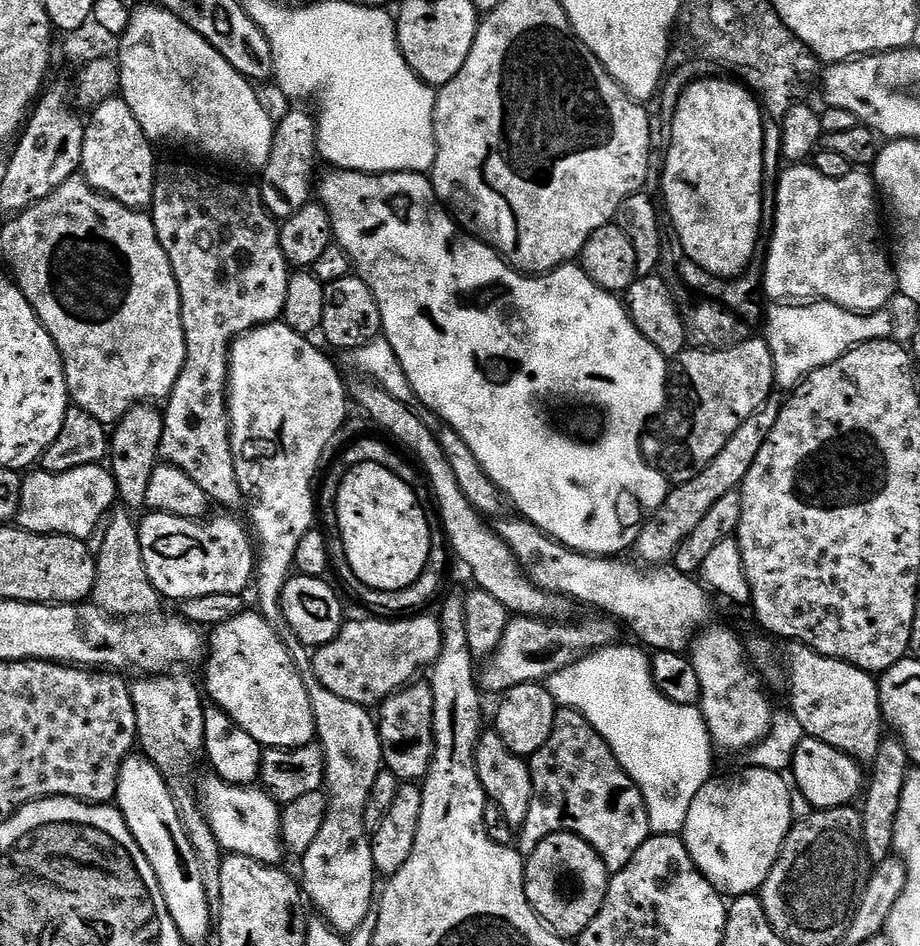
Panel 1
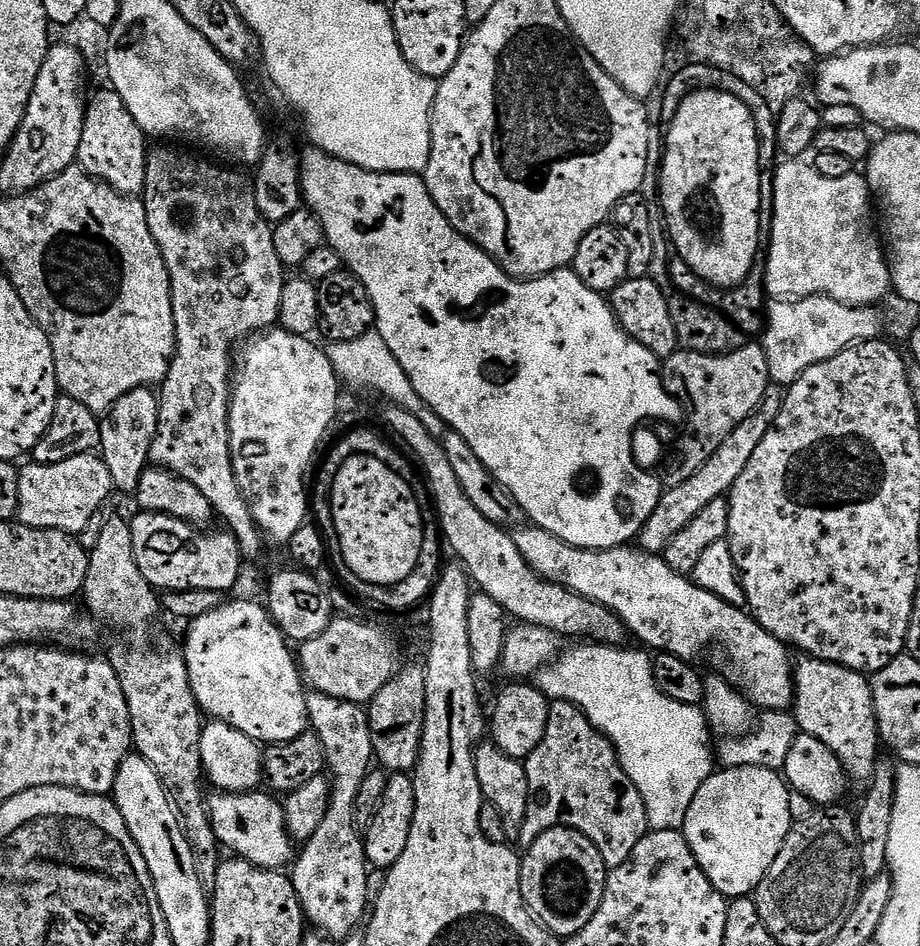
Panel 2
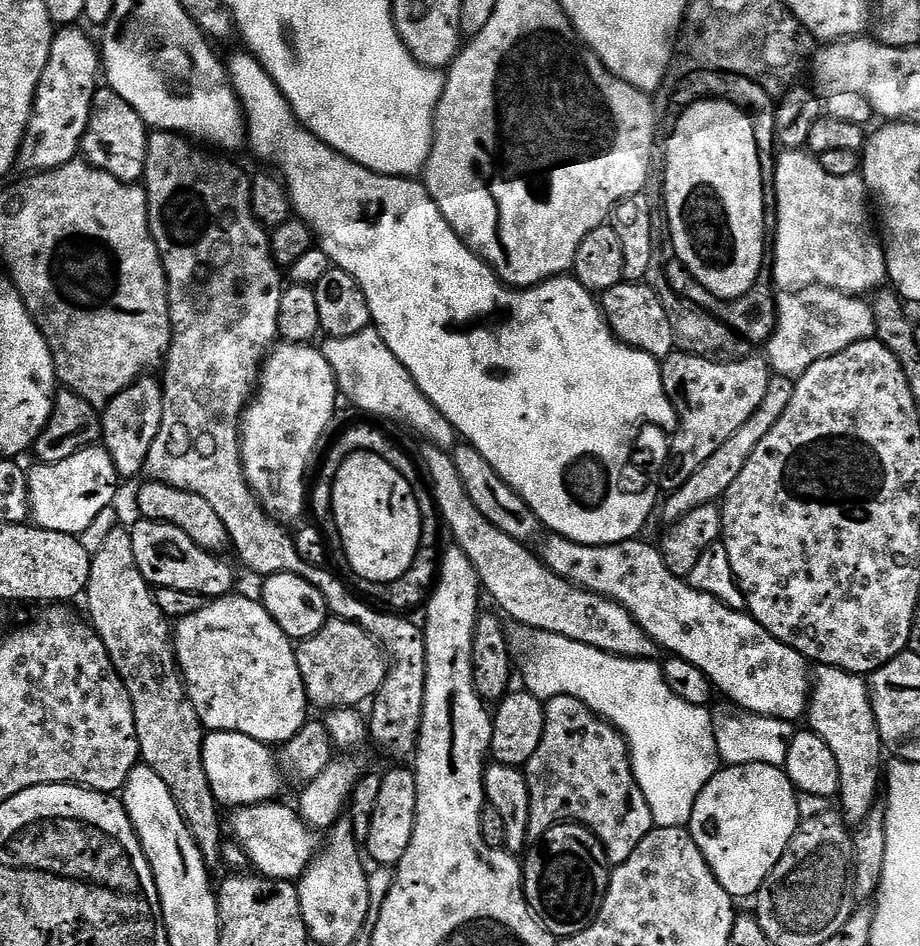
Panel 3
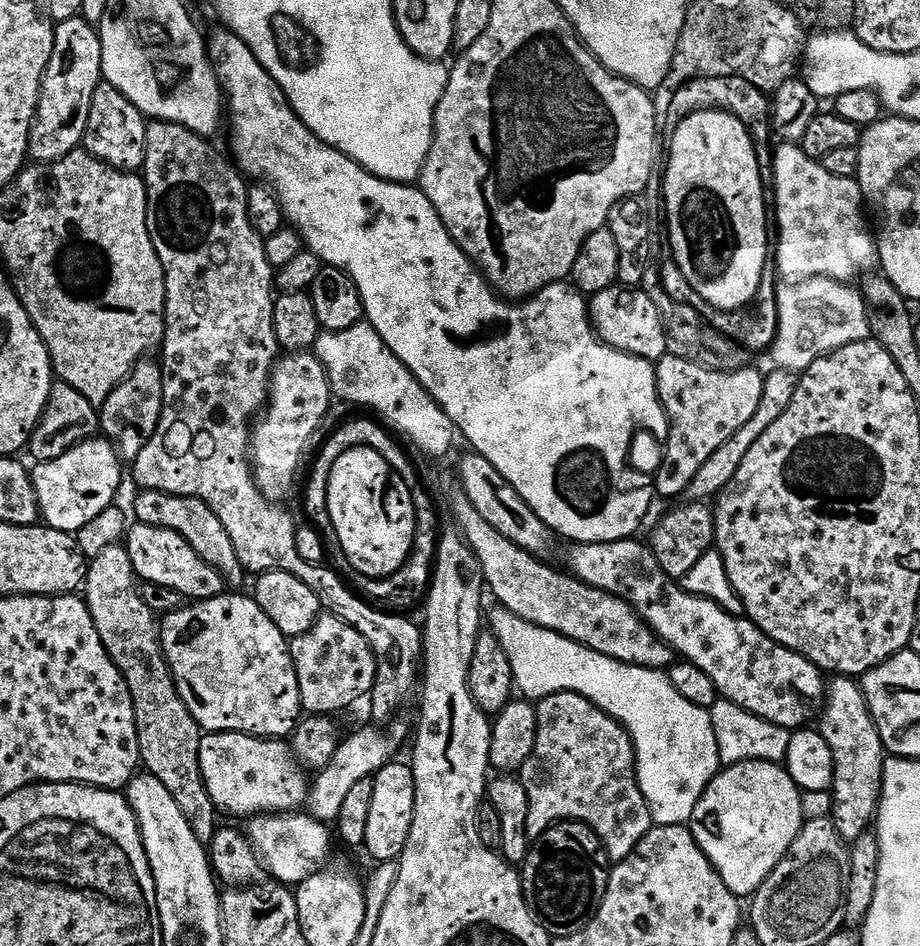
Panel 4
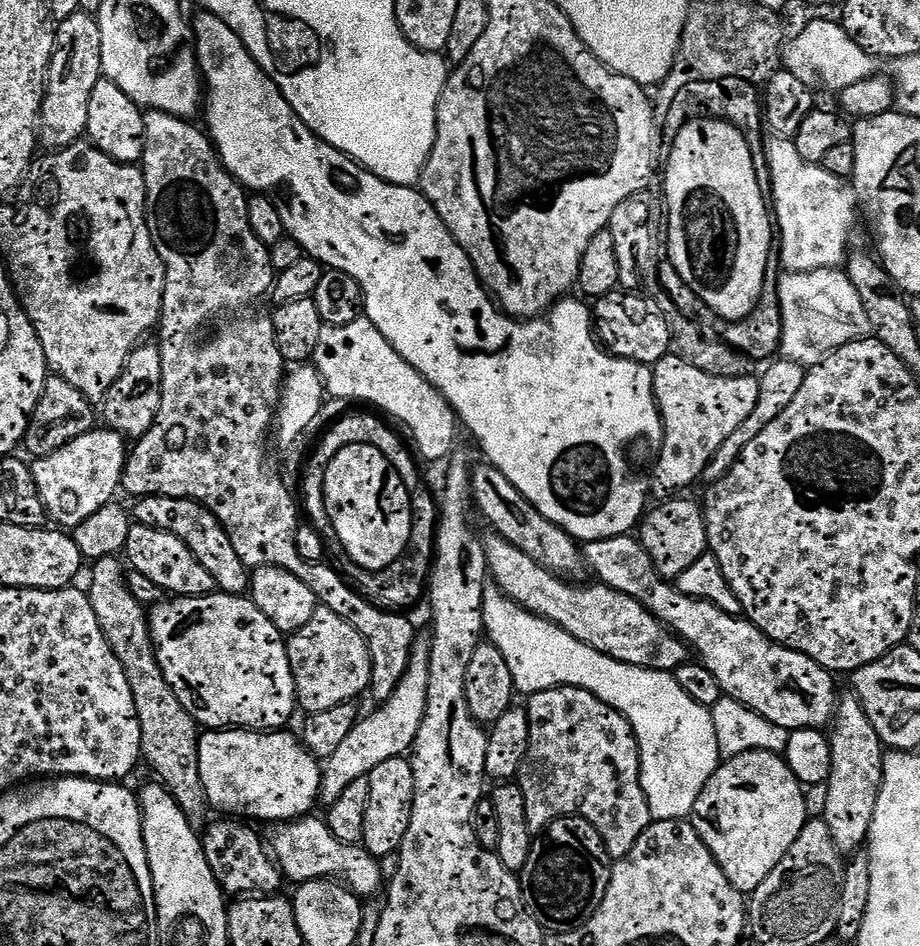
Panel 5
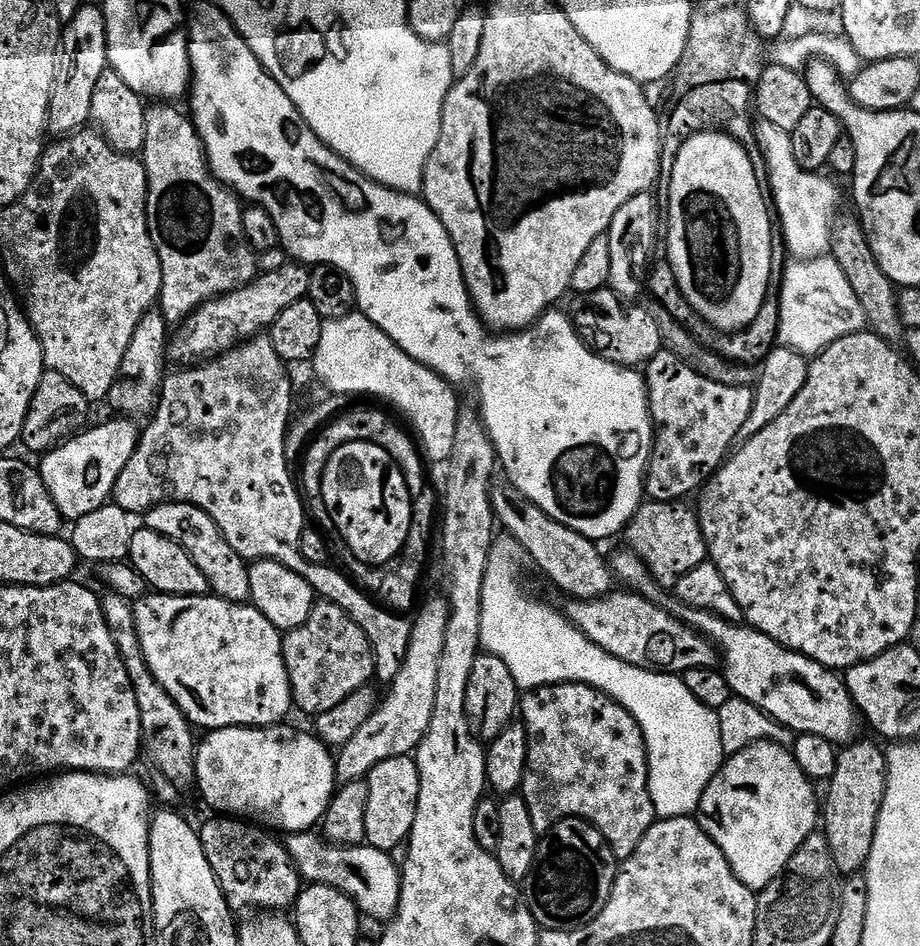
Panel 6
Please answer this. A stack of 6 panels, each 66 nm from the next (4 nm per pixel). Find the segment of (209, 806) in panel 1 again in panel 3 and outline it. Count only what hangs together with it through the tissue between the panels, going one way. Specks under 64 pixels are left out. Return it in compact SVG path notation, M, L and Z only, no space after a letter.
M263 802L261 804L245 804L232 816L232 832L236 835L238 843L244 847L248 860L253 864L255 871L269 880L291 880L304 875L305 869L311 863L314 855L314 844L312 848L313 833L308 826L300 819L299 813L292 807L287 808L284 804L277 802Z

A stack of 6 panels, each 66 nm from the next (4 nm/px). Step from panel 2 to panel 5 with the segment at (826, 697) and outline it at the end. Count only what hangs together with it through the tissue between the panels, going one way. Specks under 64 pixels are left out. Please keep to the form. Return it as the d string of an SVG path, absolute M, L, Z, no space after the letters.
M855 694L847 695L839 697L830 725L832 773L826 785L828 797L824 800L822 819L838 850L842 854L856 854L868 844L870 826L874 822L874 806L878 806L878 794L884 781L886 749L874 726L870 726L870 718L866 718L860 699Z

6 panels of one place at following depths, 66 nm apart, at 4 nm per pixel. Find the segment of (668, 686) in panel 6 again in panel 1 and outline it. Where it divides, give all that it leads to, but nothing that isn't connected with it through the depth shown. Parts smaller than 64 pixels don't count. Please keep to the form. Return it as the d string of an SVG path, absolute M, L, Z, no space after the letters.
M625 642L611 648L598 648L581 660L549 676L546 687L560 708L581 712L588 725L610 746L624 773L638 786L648 811L648 827L657 836L675 836L683 833L686 814L694 794L702 790L706 781L713 779L712 752L714 745L699 707L670 702L654 686L650 656L643 647L631 648Z

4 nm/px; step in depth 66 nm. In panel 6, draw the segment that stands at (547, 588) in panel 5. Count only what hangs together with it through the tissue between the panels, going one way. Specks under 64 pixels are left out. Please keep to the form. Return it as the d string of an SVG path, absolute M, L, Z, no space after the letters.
M613 590L607 596L597 596L594 600L572 598L567 602L569 604L562 608L562 612L572 625L587 640L630 666L669 674L717 667L717 649L696 629L688 627L683 619L676 617L675 620L666 609L660 608L664 606L657 601L647 600L627 590Z

